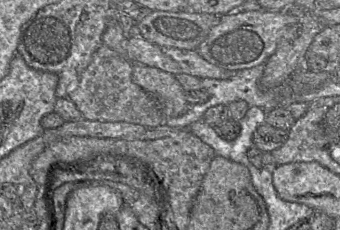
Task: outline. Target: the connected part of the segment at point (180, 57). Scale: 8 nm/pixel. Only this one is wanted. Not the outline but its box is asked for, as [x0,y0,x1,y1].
[163,47,237,79]

